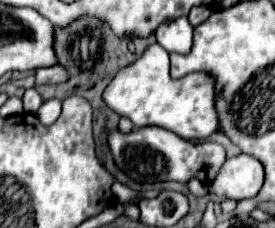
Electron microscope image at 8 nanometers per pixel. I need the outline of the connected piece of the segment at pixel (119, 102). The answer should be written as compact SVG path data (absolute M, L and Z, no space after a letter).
M156 42L144 54L124 66L104 90L104 104L118 116L130 118L136 128L158 126L178 134L184 140L204 140L218 130L214 112L214 80L206 74L188 74L180 80L168 74L168 52Z

